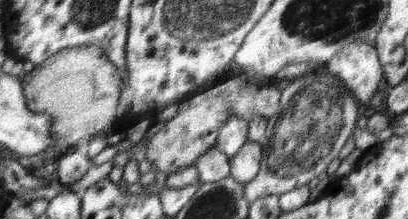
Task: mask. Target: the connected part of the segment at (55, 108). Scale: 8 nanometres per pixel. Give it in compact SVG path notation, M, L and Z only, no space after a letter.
M97 46L74 47L61 50L53 57L25 75L22 80L24 97L27 105L34 113L45 113L52 120L52 131L62 148L76 145L85 136L95 136L115 121L119 109L120 90L123 88L123 78L108 56Z

